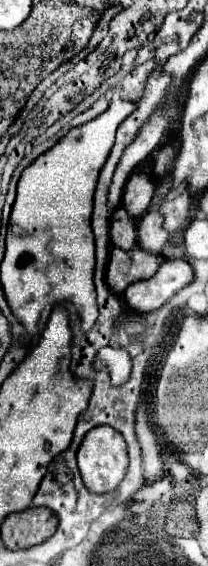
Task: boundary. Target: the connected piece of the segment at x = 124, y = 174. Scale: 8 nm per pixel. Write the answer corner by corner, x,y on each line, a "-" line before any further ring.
156,111
152,119
142,127
140,135
134,139
132,145
126,147
112,179
110,195
108,195
108,209
116,209
122,201
122,189
128,179
128,175
136,169
138,163
142,163
158,145
162,139
162,133
168,127
168,113
166,111

